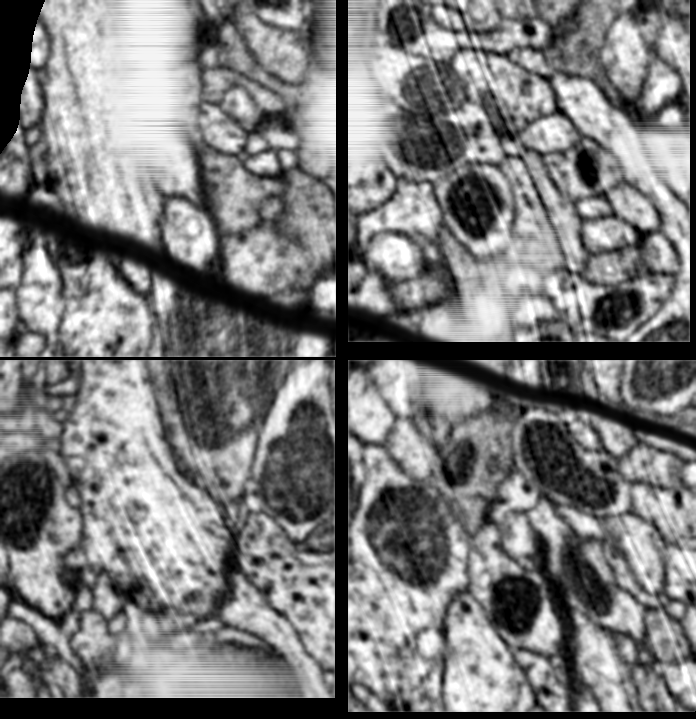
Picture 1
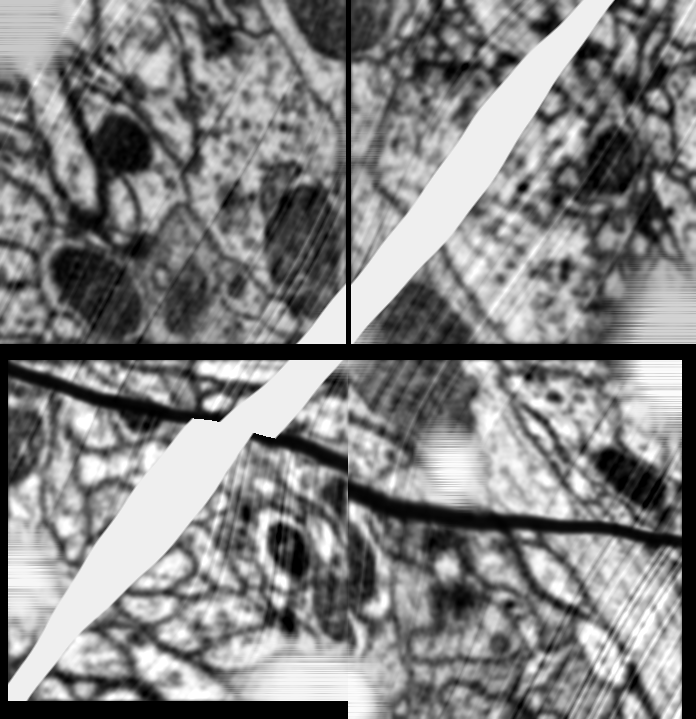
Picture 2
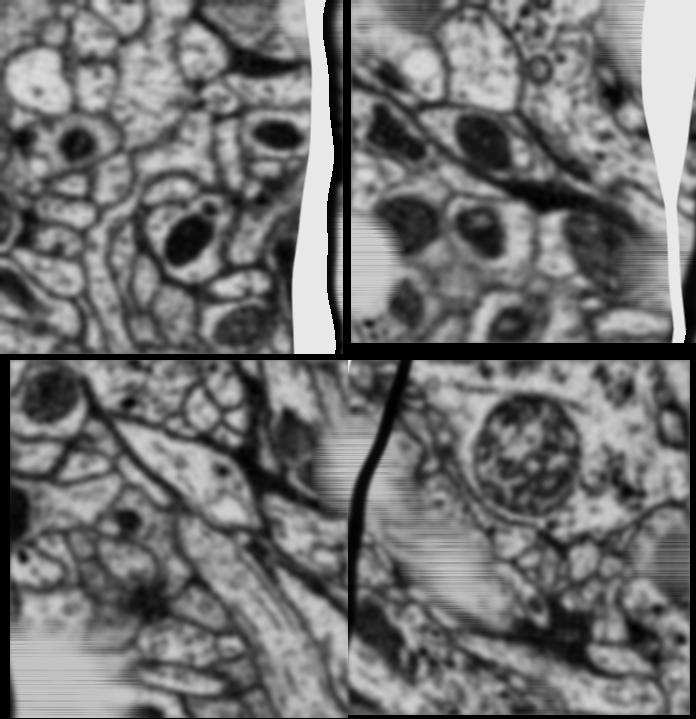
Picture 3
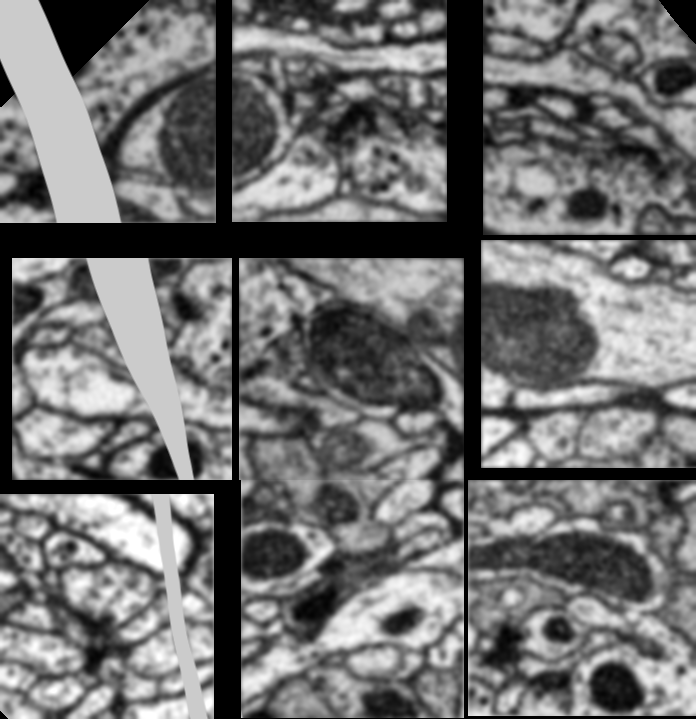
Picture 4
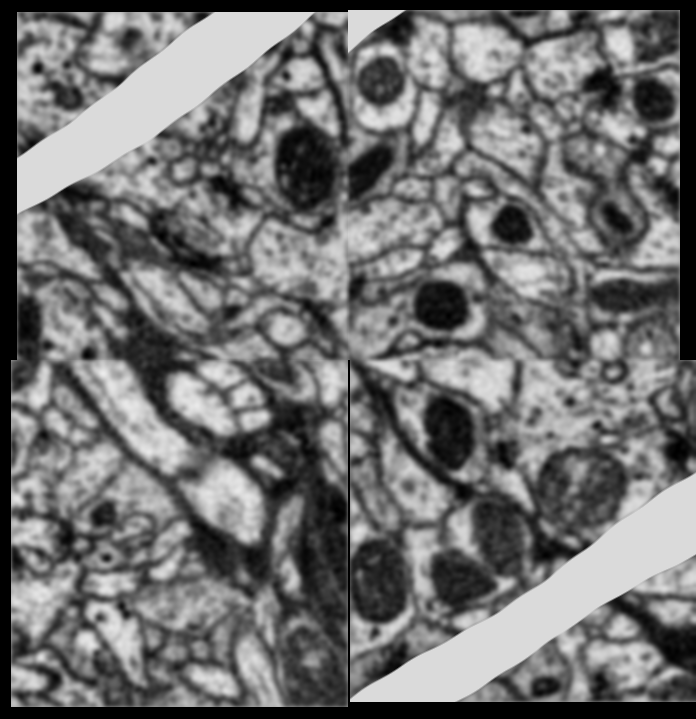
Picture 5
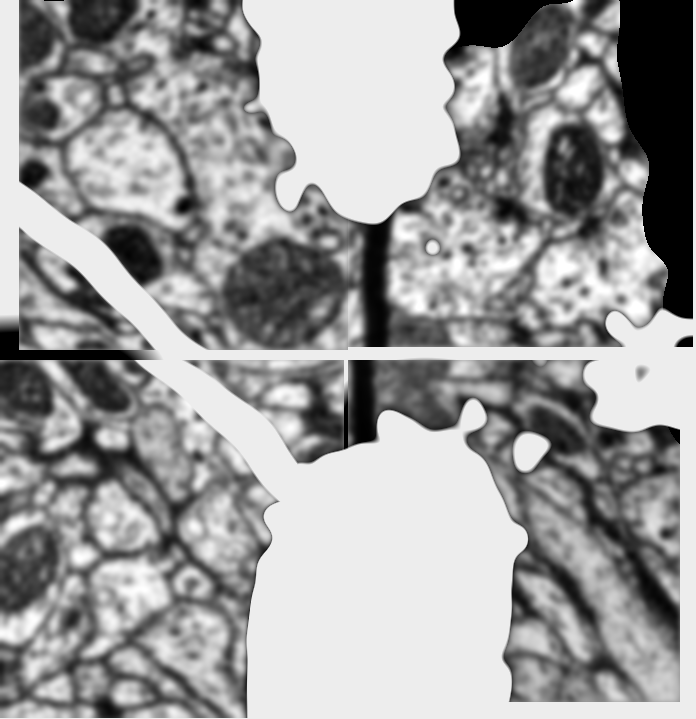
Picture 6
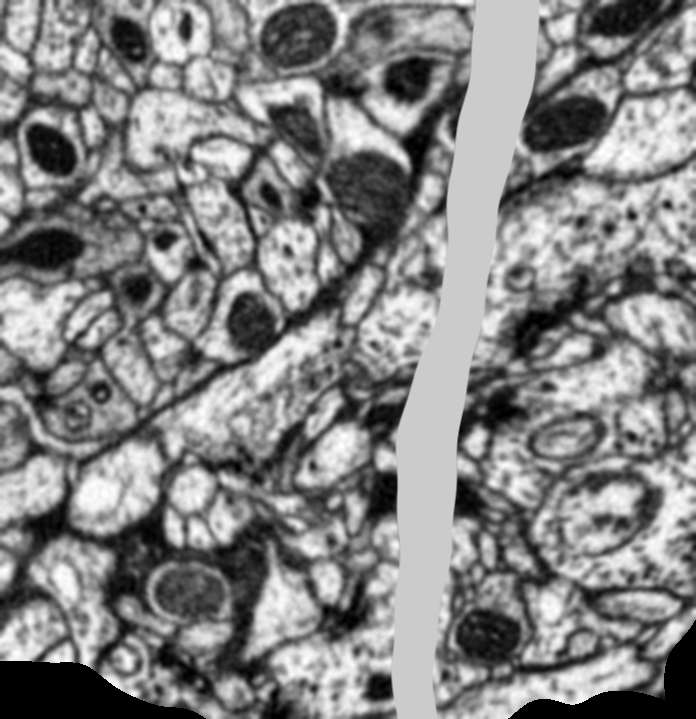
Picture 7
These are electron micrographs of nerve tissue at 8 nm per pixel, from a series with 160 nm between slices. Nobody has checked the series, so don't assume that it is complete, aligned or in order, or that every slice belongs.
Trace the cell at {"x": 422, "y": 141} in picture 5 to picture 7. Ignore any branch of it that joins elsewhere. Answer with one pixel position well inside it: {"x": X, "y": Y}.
{"x": 170, "y": 77}

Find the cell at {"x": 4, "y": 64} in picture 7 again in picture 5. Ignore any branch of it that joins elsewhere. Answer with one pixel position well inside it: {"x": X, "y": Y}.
{"x": 450, "y": 241}

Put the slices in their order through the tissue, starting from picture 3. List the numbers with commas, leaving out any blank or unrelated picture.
3, 7, 5, 6, 1, 2, 4

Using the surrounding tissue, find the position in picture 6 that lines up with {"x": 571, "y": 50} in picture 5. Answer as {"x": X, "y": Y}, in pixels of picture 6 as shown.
{"x": 222, "y": 514}

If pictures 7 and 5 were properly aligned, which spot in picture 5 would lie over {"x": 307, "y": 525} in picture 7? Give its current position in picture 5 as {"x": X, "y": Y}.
{"x": 218, "y": 311}

